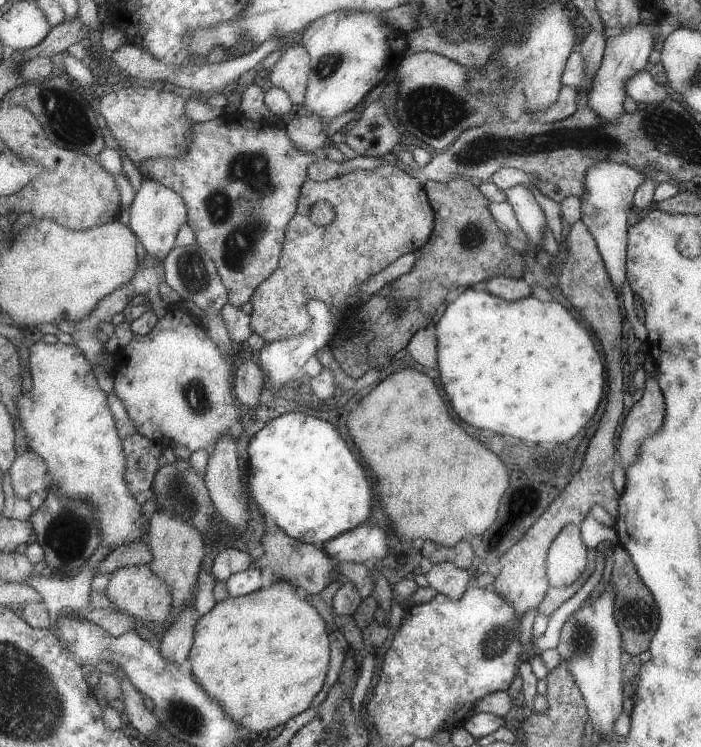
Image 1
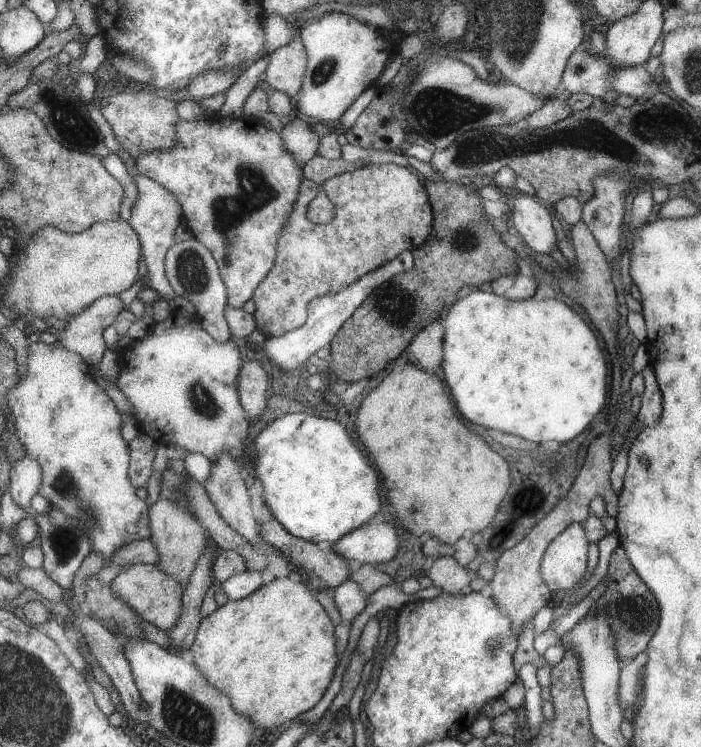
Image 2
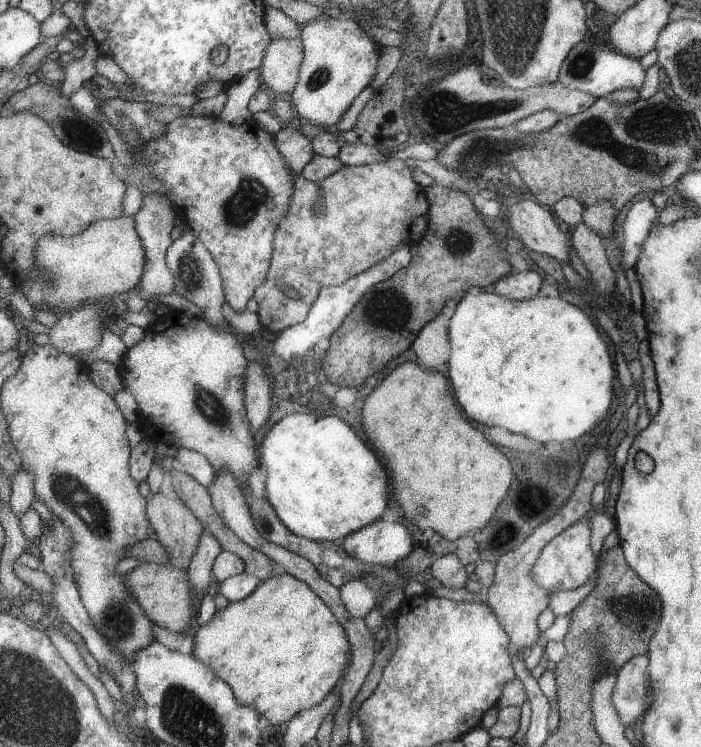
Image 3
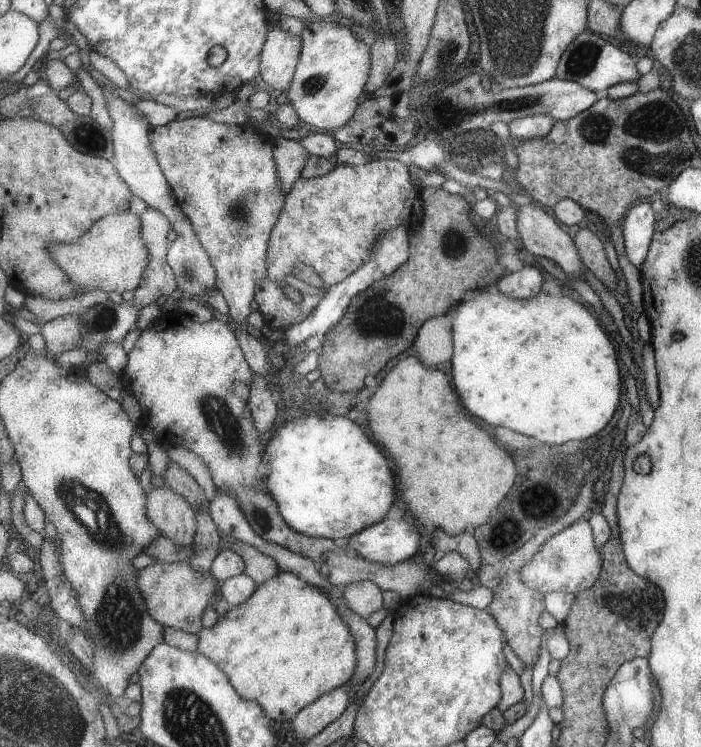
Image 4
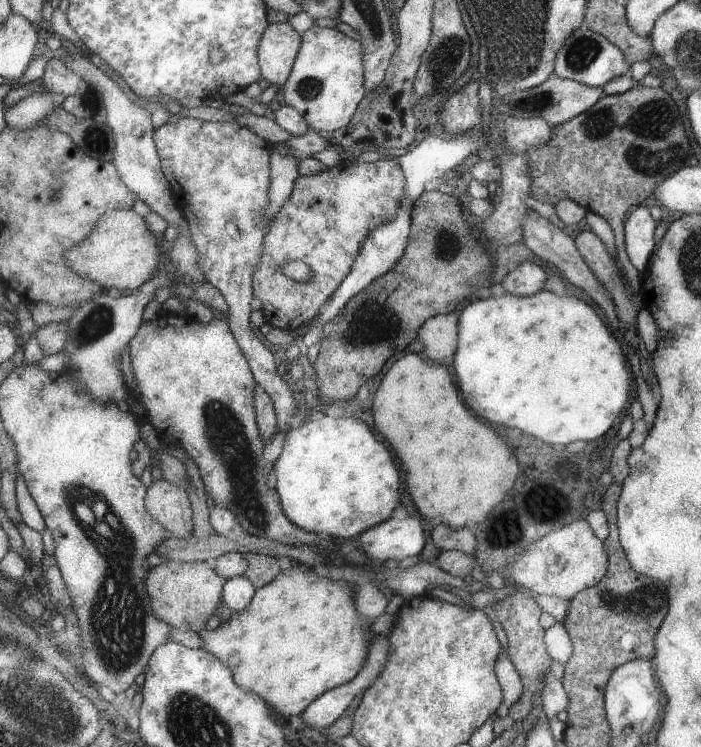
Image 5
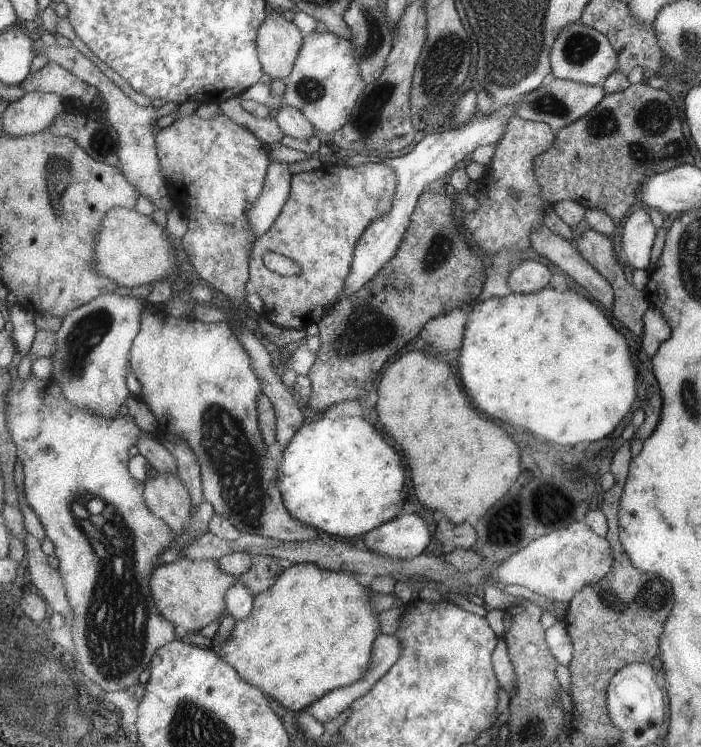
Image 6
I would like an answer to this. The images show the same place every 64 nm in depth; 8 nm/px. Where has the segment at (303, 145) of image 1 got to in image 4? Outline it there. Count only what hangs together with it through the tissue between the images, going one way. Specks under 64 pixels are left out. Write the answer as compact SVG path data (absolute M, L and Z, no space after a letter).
M277 137L274 142L274 163L277 167L278 182L284 194L289 192L309 155L296 139Z

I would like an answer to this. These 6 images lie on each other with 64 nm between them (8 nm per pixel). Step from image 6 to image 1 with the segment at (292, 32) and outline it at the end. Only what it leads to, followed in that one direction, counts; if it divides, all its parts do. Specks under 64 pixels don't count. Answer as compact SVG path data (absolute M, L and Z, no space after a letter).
M303 46L286 48L268 71L273 86L282 88L292 104L303 104L310 72L310 55Z

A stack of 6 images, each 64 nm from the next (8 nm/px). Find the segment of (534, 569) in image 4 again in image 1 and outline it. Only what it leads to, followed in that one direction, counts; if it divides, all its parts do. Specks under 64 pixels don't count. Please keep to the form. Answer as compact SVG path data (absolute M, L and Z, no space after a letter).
M578 525L563 526L551 541L546 554L546 577L550 586L569 586L585 568L587 548L583 544Z

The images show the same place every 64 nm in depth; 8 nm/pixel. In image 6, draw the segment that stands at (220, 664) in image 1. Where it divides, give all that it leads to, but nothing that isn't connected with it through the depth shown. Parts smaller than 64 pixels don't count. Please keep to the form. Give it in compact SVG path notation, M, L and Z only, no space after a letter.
M294 563L283 569L276 581L269 585L267 589L252 596L252 607L244 619L236 620L228 639L219 645L210 648L218 654L220 659L225 660L238 672L245 682L258 688L264 695L276 700L281 706L289 708L291 712L300 713L312 703L318 700L322 694L329 693L330 690L354 683L359 680L369 669L370 658L373 650L374 638L379 634L377 615L370 607L370 594L373 593L367 587L367 582L356 574L339 571L328 571L309 563Z

